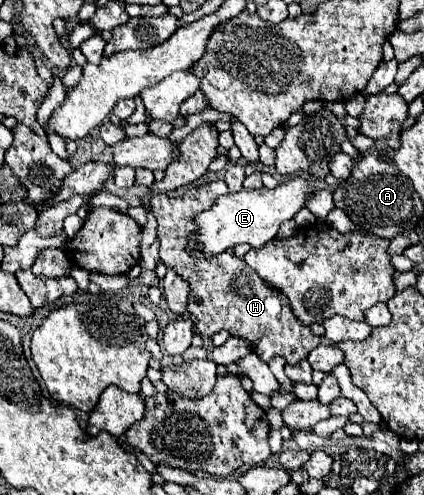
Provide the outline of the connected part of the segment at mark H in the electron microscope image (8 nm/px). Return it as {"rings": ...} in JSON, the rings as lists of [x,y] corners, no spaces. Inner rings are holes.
{"rings":[[[219,179],[215,183],[205,183],[201,187],[191,187],[183,195],[155,195],[155,197],[151,197],[151,211],[157,219],[157,239],[161,241],[161,247],[159,247],[161,261],[165,263],[167,269],[173,269],[175,273],[179,273],[181,279],[185,279],[189,283],[189,287],[191,287],[189,313],[193,313],[191,317],[197,319],[195,327],[197,327],[199,335],[211,337],[211,335],[219,333],[221,329],[225,329],[233,337],[245,339],[253,347],[253,353],[261,361],[269,363],[273,357],[279,355],[279,357],[285,359],[287,365],[295,365],[295,363],[307,359],[311,349],[315,349],[321,343],[321,339],[317,335],[313,335],[309,327],[303,327],[303,325],[299,325],[299,321],[295,321],[295,315],[291,311],[291,305],[287,303],[287,297],[283,297],[283,293],[271,289],[261,277],[255,277],[255,273],[251,273],[251,269],[247,269],[247,263],[233,255],[233,249],[229,249],[227,253],[219,253],[219,257],[207,257],[203,261],[195,261],[183,249],[187,233],[191,233],[191,229],[195,229],[195,225],[193,225],[195,213],[201,213],[201,211],[209,209],[215,203],[217,197],[227,195],[227,193],[229,193],[229,189],[227,189],[225,181]]]}

